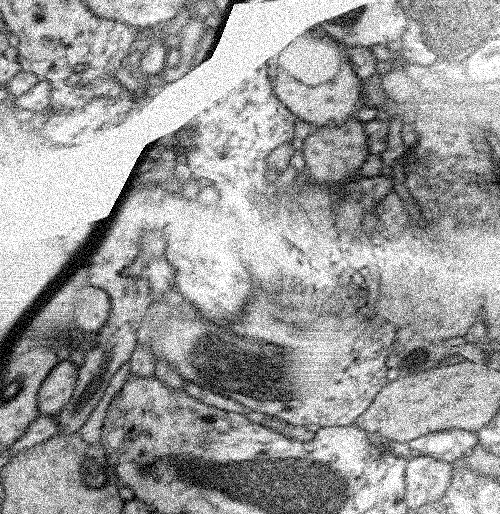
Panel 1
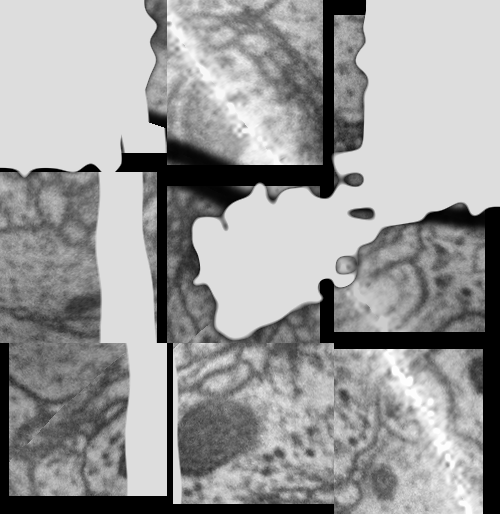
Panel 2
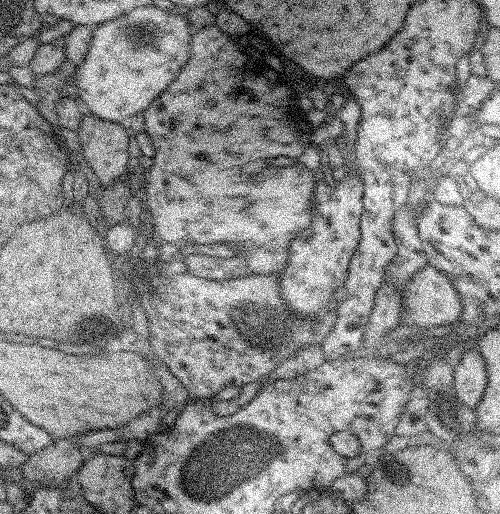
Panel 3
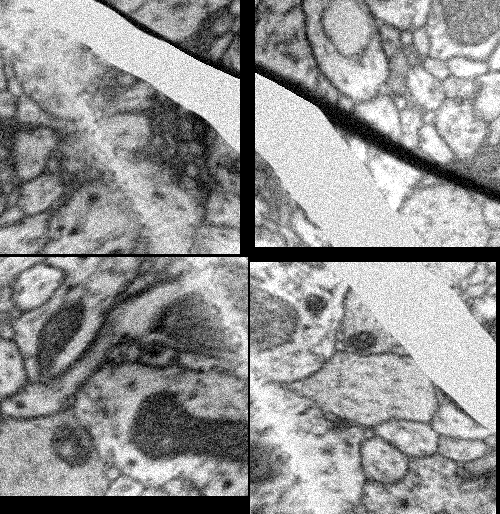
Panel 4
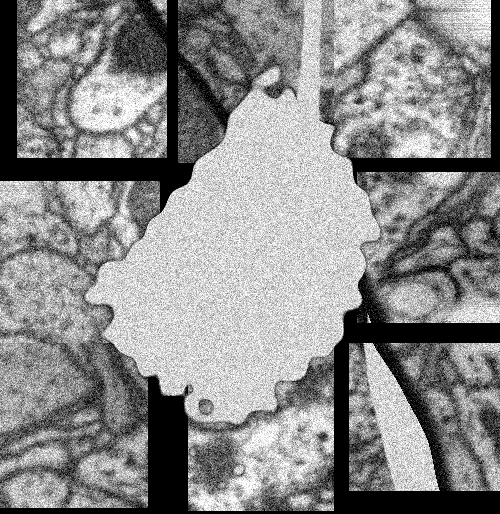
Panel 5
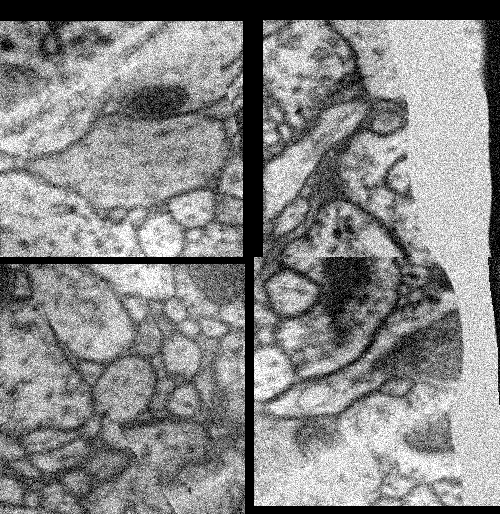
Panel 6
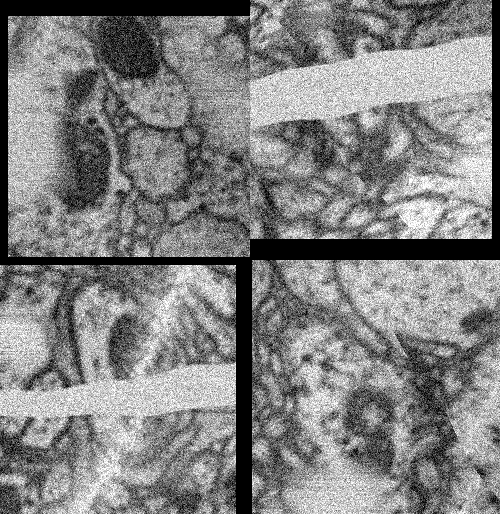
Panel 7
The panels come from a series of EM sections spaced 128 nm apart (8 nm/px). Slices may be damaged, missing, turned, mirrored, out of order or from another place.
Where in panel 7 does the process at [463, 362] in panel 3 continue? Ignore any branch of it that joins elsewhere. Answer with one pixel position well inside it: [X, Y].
[48, 427]

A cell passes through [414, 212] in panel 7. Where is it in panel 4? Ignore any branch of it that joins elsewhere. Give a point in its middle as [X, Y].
[384, 460]

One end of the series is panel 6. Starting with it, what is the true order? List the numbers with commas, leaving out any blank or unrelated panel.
6, 4, 1, 3, 2, 5, 7

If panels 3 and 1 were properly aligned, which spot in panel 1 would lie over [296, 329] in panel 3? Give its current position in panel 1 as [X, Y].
[222, 360]

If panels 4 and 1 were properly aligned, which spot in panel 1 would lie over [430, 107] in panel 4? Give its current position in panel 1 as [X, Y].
[401, 113]

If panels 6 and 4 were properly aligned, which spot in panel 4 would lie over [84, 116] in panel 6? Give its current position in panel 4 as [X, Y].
[317, 349]

